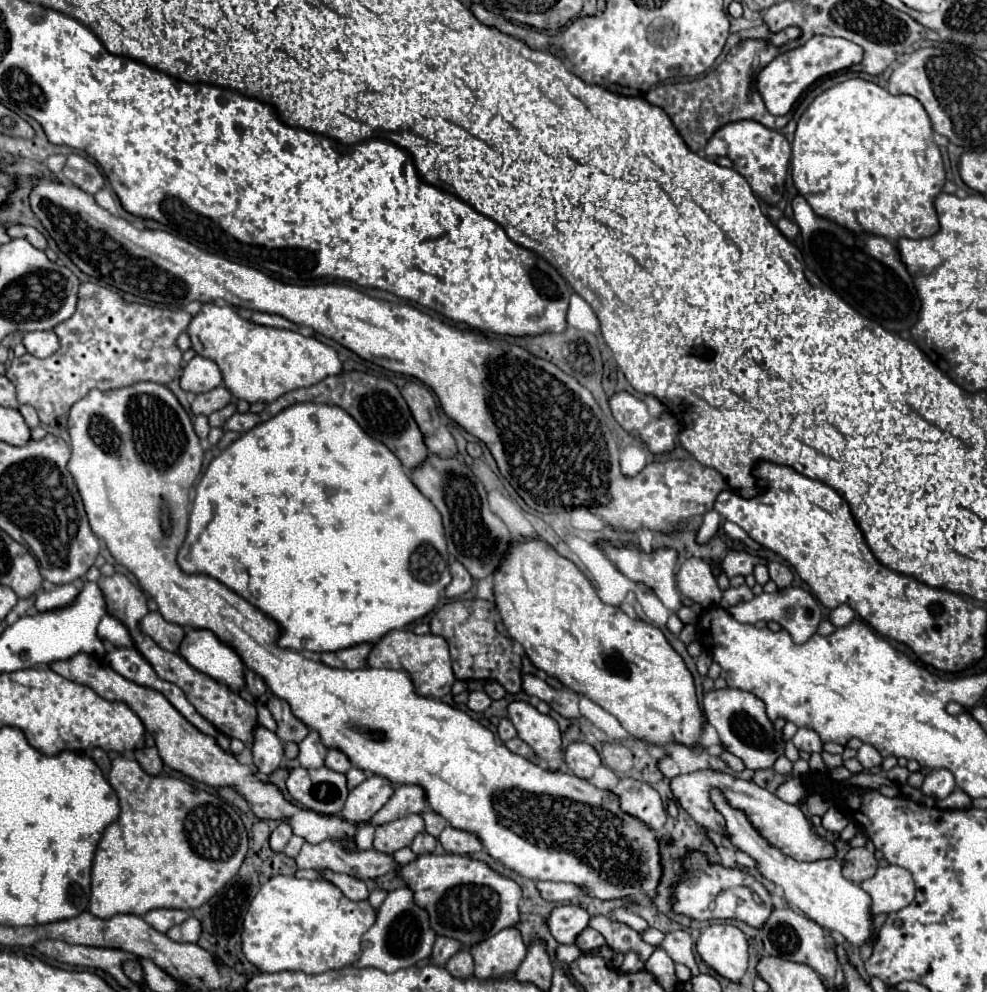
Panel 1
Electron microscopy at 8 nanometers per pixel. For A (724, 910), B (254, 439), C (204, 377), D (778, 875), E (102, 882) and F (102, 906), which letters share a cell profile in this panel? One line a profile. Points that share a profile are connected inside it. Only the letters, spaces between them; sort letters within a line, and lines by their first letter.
A
B
C
D
E F

